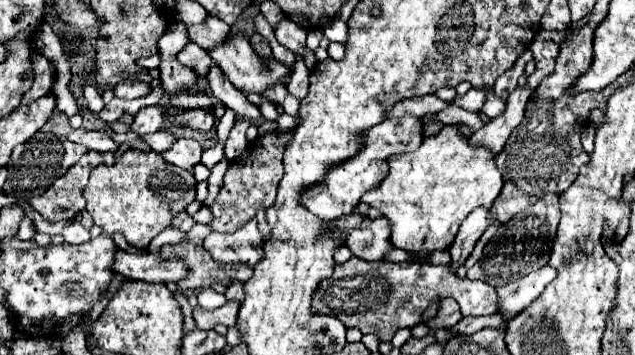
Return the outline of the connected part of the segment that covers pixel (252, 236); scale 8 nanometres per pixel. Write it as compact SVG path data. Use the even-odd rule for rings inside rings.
M249 221L243 229L233 235L209 233L203 241L203 247L219 263L241 263L255 267L259 263L259 229L257 221Z

